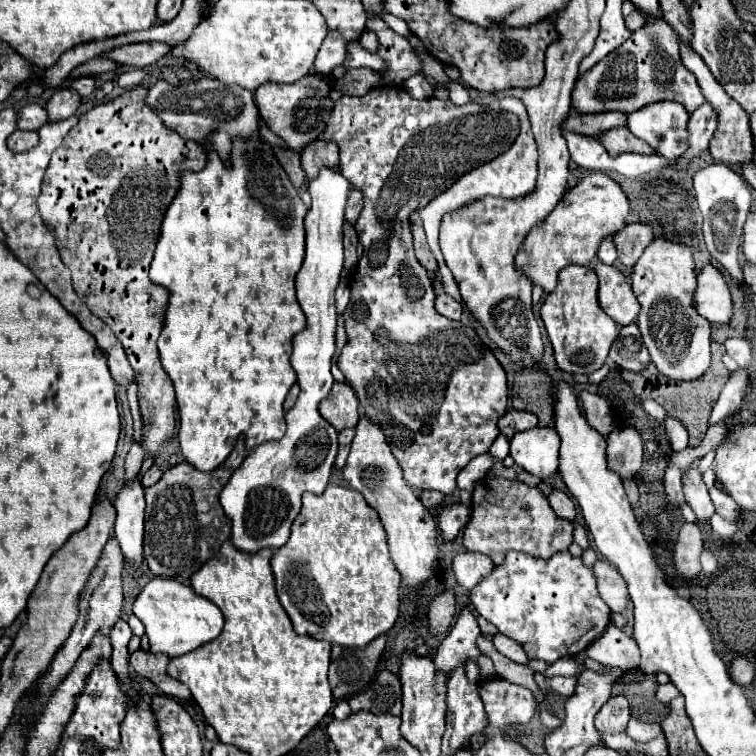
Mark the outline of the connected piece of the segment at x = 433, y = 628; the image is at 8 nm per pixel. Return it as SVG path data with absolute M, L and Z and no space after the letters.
M452 590L440 592L428 608L428 622L430 622L430 632L436 638L444 638L446 630L454 622L456 616L456 596Z

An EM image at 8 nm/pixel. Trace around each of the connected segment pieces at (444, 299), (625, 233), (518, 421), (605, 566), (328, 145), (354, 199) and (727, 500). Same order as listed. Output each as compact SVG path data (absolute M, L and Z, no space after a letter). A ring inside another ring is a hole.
M448 294L436 296L436 310L438 310L442 316L450 318L450 320L460 320L460 316L462 316L462 304L460 304L458 300L450 298Z
M628 224L624 230L614 234L614 244L620 262L626 268L632 268L652 238L654 234L648 224Z
M510 408L500 420L498 420L498 428L506 438L512 438L516 432L524 432L530 430L538 424L538 418L532 412L526 410L514 410Z
M598 560L594 564L594 574L598 578L598 592L602 600L610 606L612 612L622 612L628 604L628 590L620 572L608 562Z
M318 138L318 142L304 146L304 150L300 152L300 160L308 180L312 180L318 176L322 166L338 166L338 144Z
M352 190L350 192L350 198L348 198L348 204L346 204L346 220L350 220L352 224L356 222L358 214L362 212L362 206L364 206L364 198L362 198L362 192L360 190Z
M710 488L710 496L712 496L712 502L716 506L716 512L726 518L726 520L736 520L738 516L738 504L724 492L724 490L718 490L718 488Z

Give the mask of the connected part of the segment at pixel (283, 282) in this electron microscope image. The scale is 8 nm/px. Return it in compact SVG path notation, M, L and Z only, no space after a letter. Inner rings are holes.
M234 140L232 168L226 168L210 146L206 150L206 168L182 174L180 192L164 216L150 266L150 280L170 294L158 350L162 368L176 390L180 450L184 460L202 472L218 468L232 452L240 434L244 436L247 453L262 442L284 436L282 402L296 382L290 366L292 336L306 326L306 318L294 296L294 278L304 262L306 206L294 194L292 182L278 164L272 146L260 140L254 144ZM284 192L294 194L294 204L290 214L280 218L276 204L284 198Z

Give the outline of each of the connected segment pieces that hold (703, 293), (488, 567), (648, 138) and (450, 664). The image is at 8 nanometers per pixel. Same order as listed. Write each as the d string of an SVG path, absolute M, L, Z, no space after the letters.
M708 264L698 272L698 288L696 288L694 302L698 314L710 320L712 324L730 322L732 318L730 290L714 264Z
M462 552L454 558L452 568L454 568L458 584L466 590L472 590L472 586L476 586L482 578L486 578L492 572L494 562L490 562L490 558L486 558L486 554Z
M656 102L628 114L628 130L650 144L656 154L676 160L688 150L688 112L678 102Z
M466 608L458 622L452 626L450 634L440 642L434 664L438 670L444 670L450 674L458 664L462 664L468 658L480 656L480 650L476 648L476 638L480 636L480 628L476 622L476 616L472 614L470 608Z

